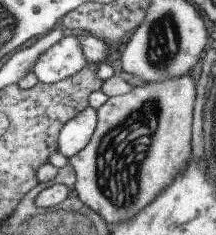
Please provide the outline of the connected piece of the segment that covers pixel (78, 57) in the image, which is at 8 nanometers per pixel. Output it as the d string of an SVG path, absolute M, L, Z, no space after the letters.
M73 34L64 36L41 54L33 71L40 82L55 84L83 70L88 64L81 41Z

